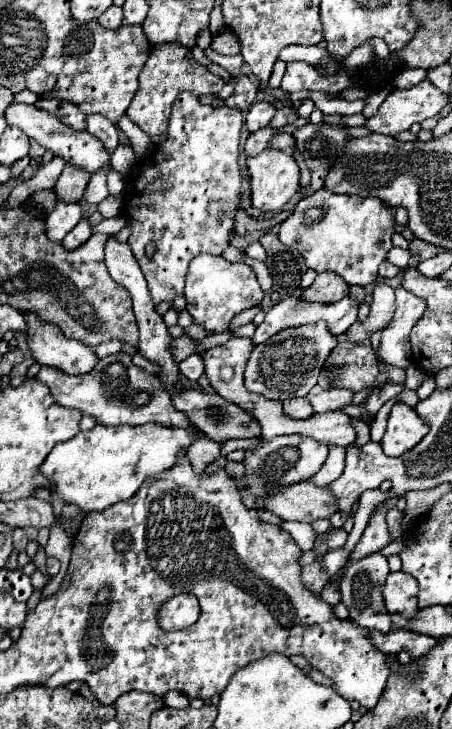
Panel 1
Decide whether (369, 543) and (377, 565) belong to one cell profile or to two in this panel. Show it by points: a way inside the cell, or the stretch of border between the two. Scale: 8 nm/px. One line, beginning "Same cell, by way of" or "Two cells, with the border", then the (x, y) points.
Two cells, with the border (350, 559), (359, 560), (360, 558), (368, 557), (373, 553), (381, 552)

